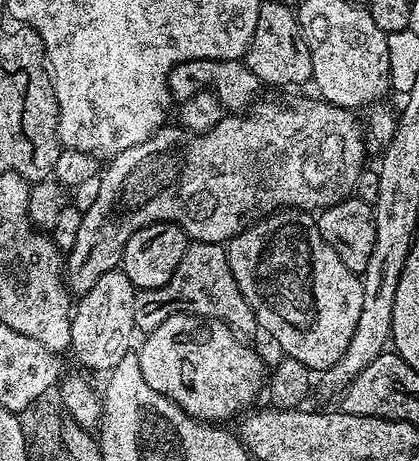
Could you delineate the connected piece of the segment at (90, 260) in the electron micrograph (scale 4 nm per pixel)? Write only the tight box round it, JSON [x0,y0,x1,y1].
[64,90,368,294]

